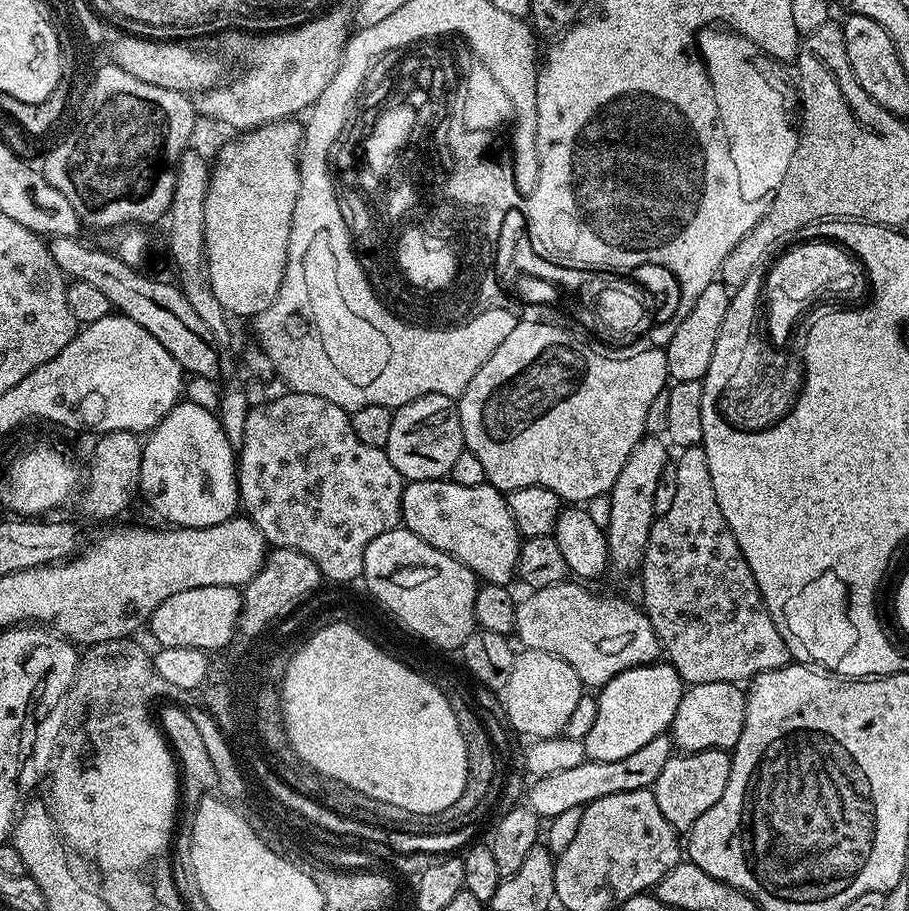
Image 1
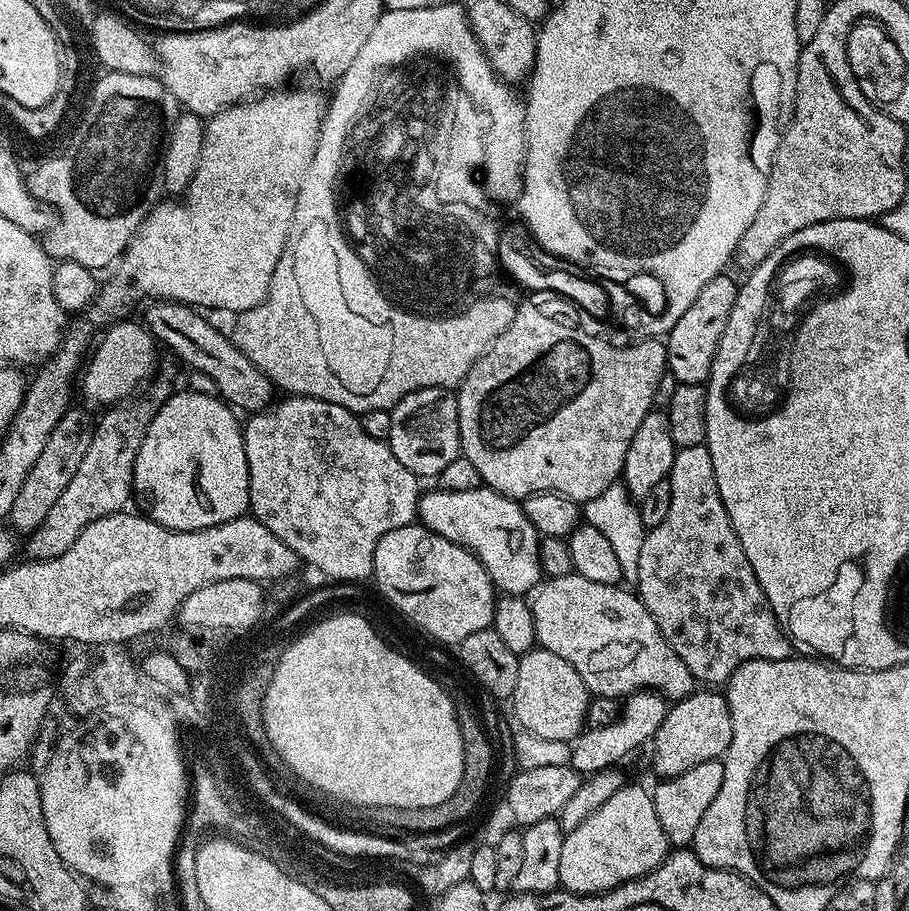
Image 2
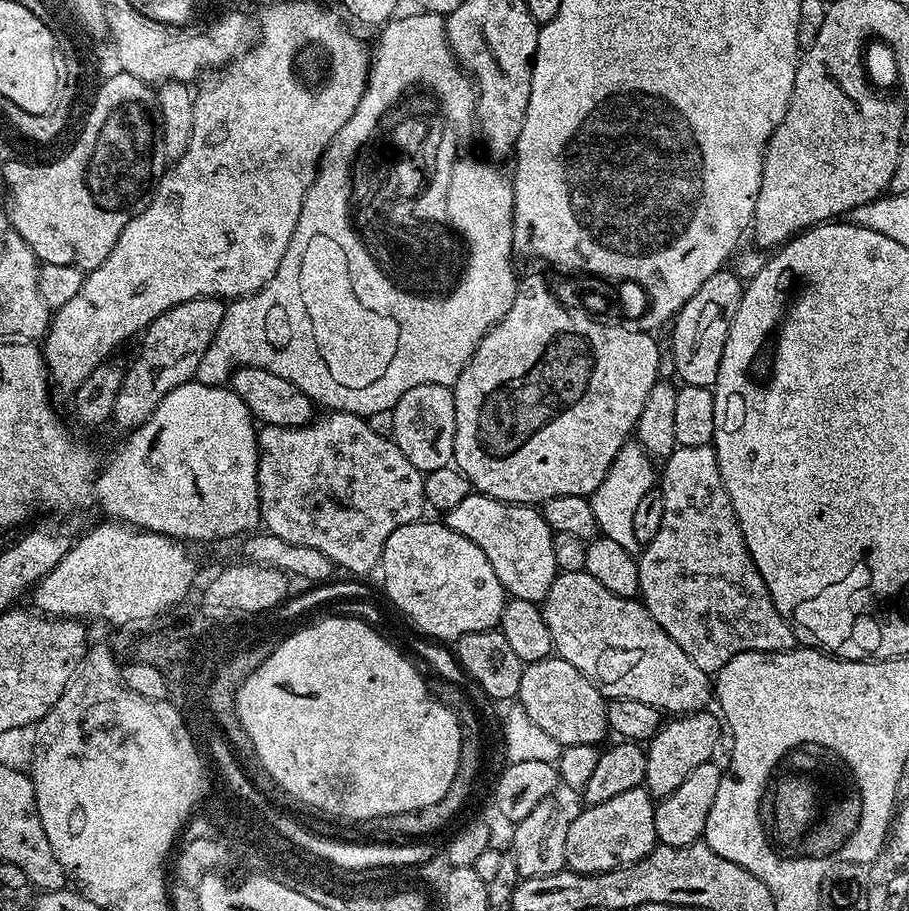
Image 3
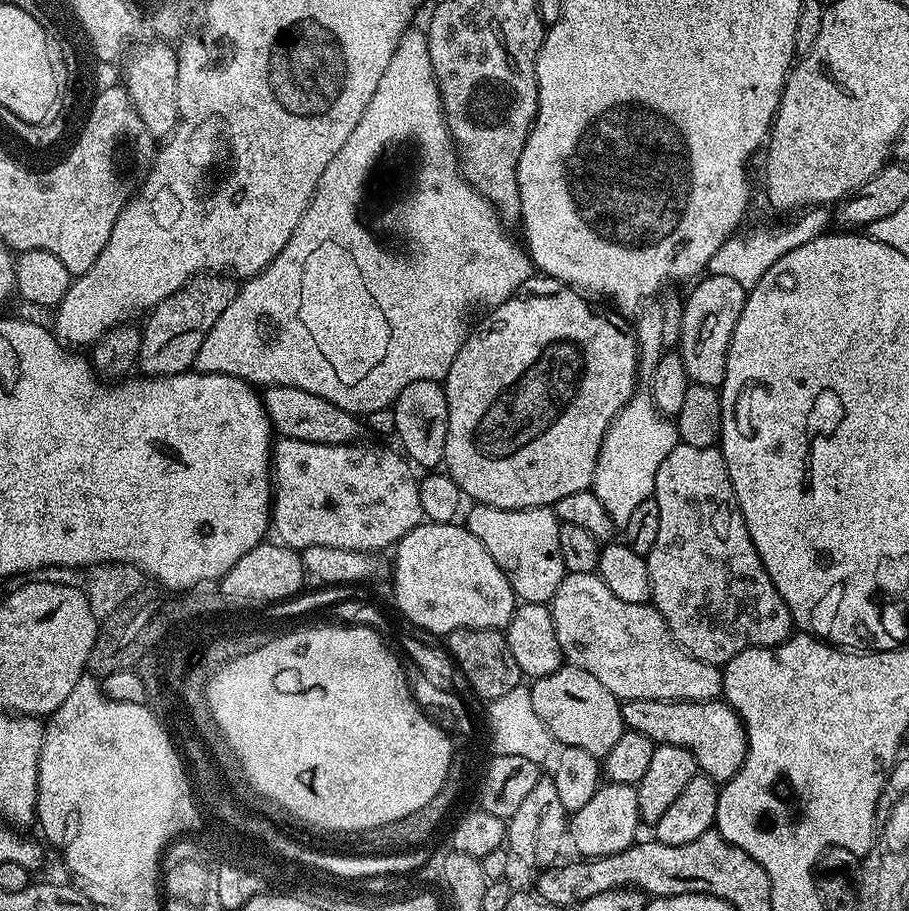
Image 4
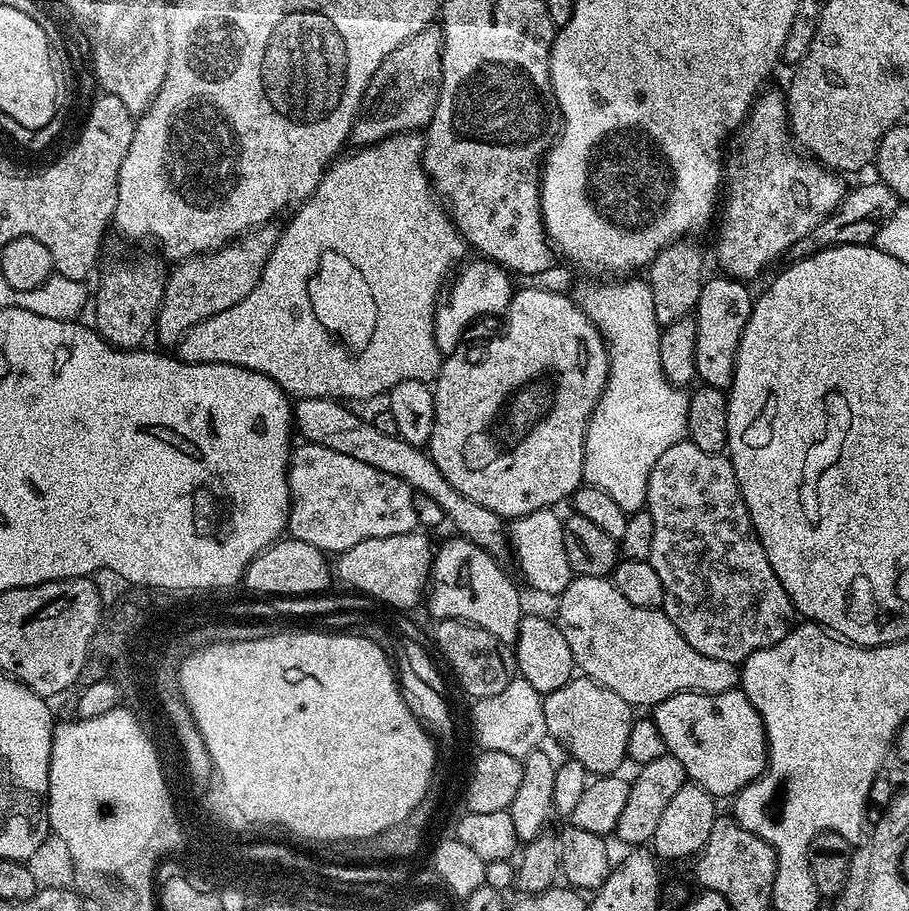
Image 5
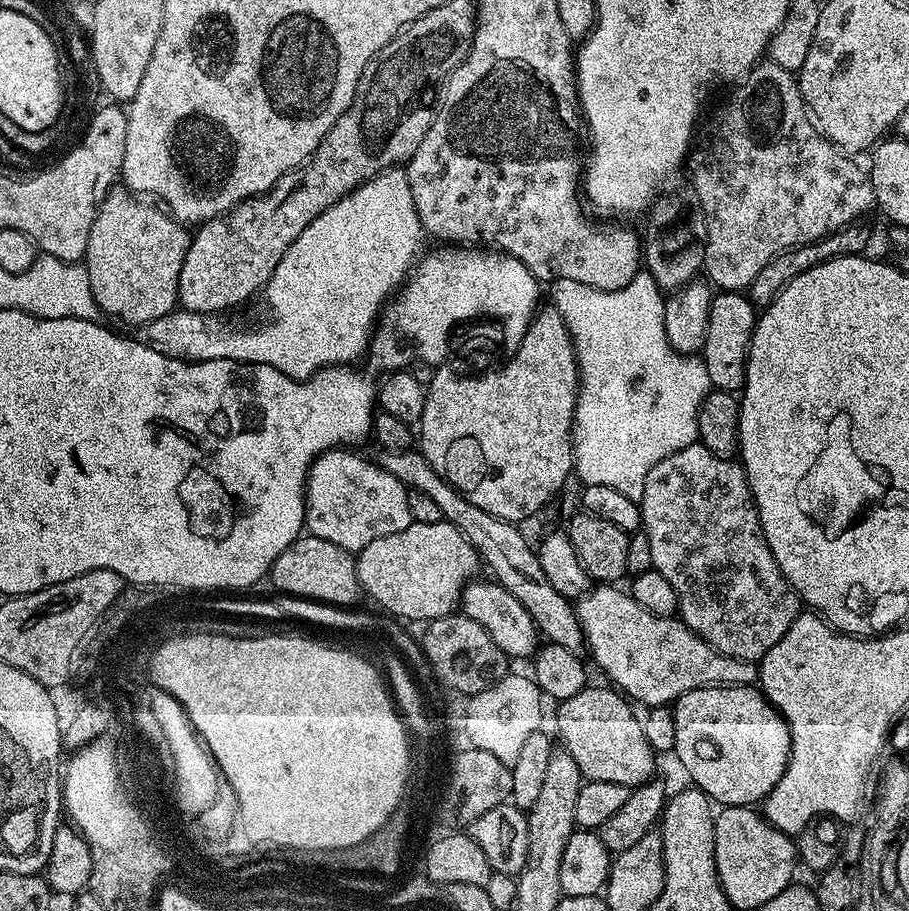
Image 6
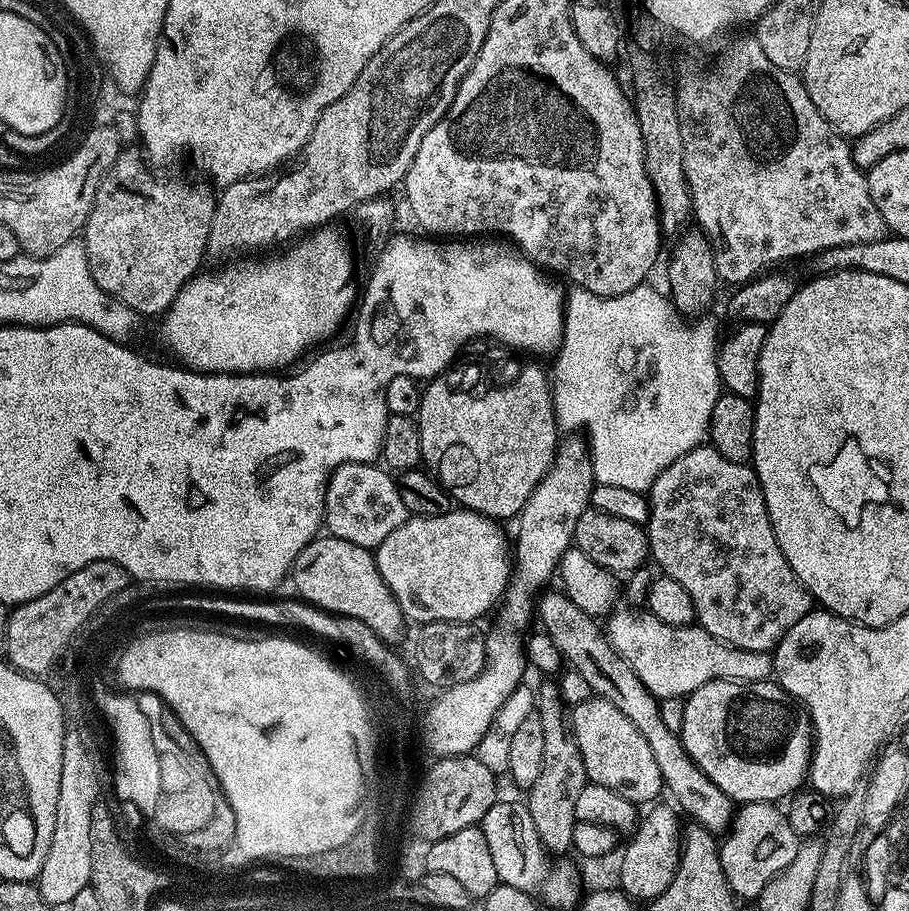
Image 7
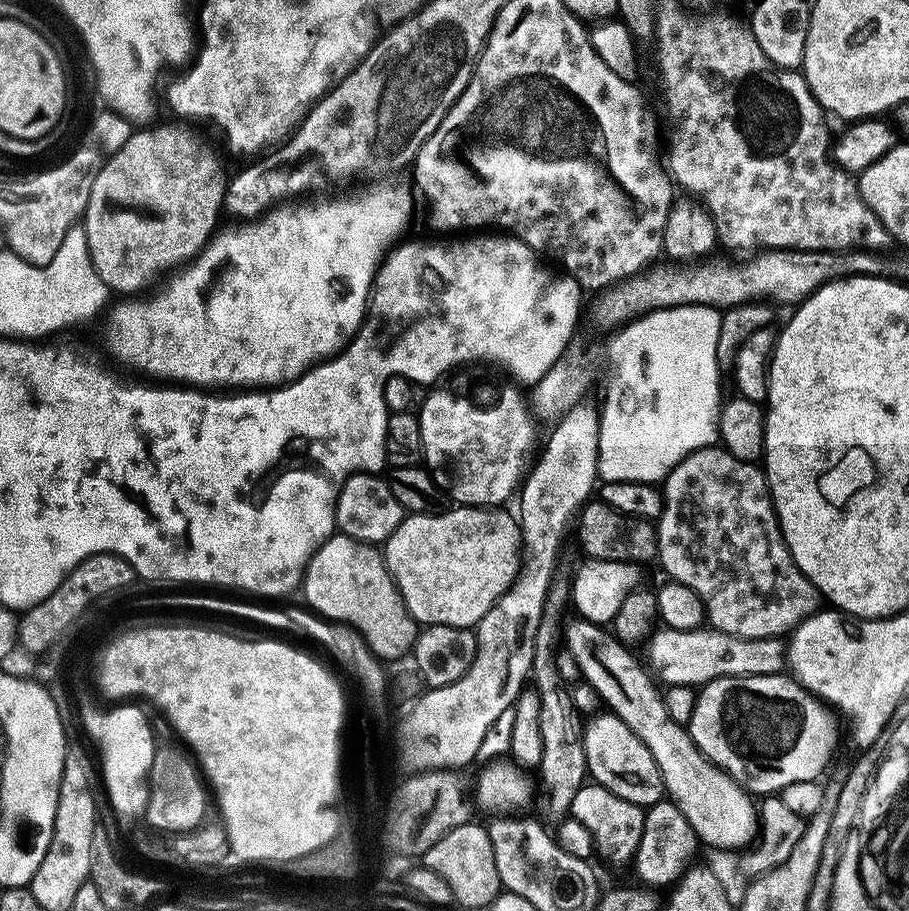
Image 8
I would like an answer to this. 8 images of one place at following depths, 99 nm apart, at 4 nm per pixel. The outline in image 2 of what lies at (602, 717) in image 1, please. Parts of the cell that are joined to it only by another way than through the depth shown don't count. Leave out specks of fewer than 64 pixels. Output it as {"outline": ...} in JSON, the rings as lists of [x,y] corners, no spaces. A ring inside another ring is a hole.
{"outline":[[[641,690],[631,694],[622,704],[617,719],[604,727],[585,729],[572,744],[572,768],[581,775],[615,767],[634,748],[651,741],[668,709],[667,701],[659,693]]]}

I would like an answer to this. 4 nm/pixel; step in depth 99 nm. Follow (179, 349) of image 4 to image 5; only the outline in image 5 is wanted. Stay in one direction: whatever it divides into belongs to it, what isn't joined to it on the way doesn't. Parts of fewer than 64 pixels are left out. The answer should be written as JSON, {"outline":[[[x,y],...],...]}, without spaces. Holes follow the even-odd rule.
{"outline":[[[269,222],[253,228],[214,252],[205,252],[202,256],[189,256],[175,265],[167,273],[164,281],[164,293],[160,303],[160,313],[156,315],[155,339],[164,344],[175,345],[185,332],[189,332],[198,322],[209,320],[222,310],[240,304],[254,286],[278,242],[281,229]]]}

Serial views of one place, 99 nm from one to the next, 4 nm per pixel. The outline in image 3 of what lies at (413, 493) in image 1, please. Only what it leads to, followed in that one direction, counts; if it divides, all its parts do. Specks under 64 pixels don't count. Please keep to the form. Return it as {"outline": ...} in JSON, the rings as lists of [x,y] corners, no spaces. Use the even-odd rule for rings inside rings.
{"outline":[[[473,494],[466,497],[459,506],[454,506],[454,510],[447,512],[446,523],[449,528],[458,530],[458,534],[470,538],[470,542],[474,542],[478,550],[482,550],[482,554],[490,558],[490,566],[494,566],[494,574],[498,574],[498,582],[502,582],[509,597],[537,602],[548,597],[550,586],[557,578],[558,569],[554,562],[554,533],[544,520],[543,511],[527,504],[507,504],[489,496]]]}

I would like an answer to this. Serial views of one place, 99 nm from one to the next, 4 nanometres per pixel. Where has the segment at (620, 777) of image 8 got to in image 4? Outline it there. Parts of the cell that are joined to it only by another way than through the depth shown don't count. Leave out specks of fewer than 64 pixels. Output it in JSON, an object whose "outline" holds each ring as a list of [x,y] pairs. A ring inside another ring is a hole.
{"outline":[[[565,663],[564,667],[554,670],[554,674],[535,677],[528,693],[538,718],[542,718],[546,730],[550,730],[553,741],[563,747],[578,747],[587,754],[602,758],[626,730],[620,713],[621,701],[610,694],[594,674],[572,664]]]}

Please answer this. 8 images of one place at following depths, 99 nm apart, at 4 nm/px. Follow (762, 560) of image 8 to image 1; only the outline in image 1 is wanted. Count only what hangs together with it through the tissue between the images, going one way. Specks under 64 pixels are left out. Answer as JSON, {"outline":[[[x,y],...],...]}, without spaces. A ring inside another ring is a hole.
{"outline":[[[703,447],[683,449],[679,453],[680,457],[674,460],[676,473],[678,474],[678,487],[674,493],[674,503],[670,505],[670,510],[666,514],[657,516],[652,522],[650,538],[644,551],[644,562],[638,572],[638,579],[644,591],[644,603],[642,610],[648,616],[650,626],[654,634],[660,639],[660,646],[667,663],[676,668],[677,674],[685,685],[701,684],[702,682],[737,682],[751,681],[752,677],[762,674],[766,670],[778,670],[790,663],[788,656],[788,644],[780,627],[772,621],[772,616],[764,605],[762,594],[758,590],[758,582],[754,582],[754,574],[750,574],[750,566],[746,566],[746,558],[742,558],[742,550],[738,550],[738,542],[734,542],[734,534],[730,526],[726,526],[726,518],[722,518],[722,509],[718,507],[718,498],[714,498],[714,482],[710,482],[710,466],[706,463],[706,454]]]}

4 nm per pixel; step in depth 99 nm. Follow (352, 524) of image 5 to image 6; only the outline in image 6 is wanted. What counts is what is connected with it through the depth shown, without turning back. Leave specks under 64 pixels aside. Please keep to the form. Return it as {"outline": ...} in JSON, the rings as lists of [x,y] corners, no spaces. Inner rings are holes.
{"outline":[[[333,450],[316,457],[308,472],[308,485],[304,488],[304,523],[311,535],[334,542],[334,546],[342,546],[347,552],[359,554],[363,548],[370,546],[370,542],[386,538],[386,534],[398,534],[414,521],[410,514],[409,489],[379,463],[371,464],[352,452],[355,451]]]}

